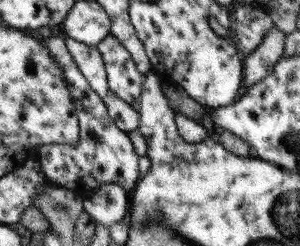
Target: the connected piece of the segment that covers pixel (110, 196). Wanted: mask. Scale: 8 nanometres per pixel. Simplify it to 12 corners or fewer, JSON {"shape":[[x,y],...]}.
{"shape":[[103,184],[82,196],[81,210],[102,227],[129,215],[129,195]]}

